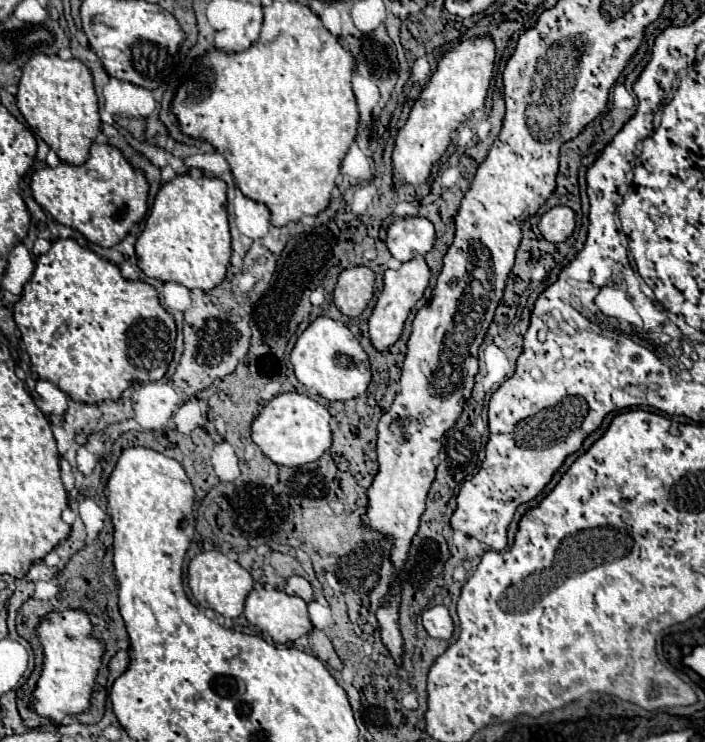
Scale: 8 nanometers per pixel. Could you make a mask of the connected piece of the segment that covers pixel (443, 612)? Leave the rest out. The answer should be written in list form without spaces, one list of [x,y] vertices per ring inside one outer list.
[[[434,606],[422,612],[422,624],[432,638],[450,640],[454,634],[454,622],[444,606]]]

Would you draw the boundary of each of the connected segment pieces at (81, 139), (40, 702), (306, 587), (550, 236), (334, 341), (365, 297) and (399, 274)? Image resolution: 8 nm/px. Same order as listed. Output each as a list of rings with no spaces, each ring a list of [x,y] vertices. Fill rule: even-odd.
[[[48,54],[32,56],[22,70],[16,104],[30,130],[40,136],[62,162],[74,166],[86,162],[88,150],[100,134],[100,116],[92,72],[84,62],[76,58],[62,60],[60,56]]]
[[[78,608],[46,614],[46,618],[36,626],[36,634],[44,648],[44,668],[36,688],[32,690],[32,708],[38,716],[50,718],[52,726],[60,726],[62,718],[86,712],[90,708],[90,698],[106,644],[94,638],[90,614]]]
[[[294,576],[286,582],[286,594],[294,594],[300,596],[304,602],[312,602],[314,594],[312,594],[312,586],[308,580],[304,580],[302,576]]]
[[[556,206],[552,210],[548,210],[540,222],[538,228],[542,232],[542,236],[548,242],[564,242],[568,236],[572,236],[574,228],[576,228],[576,218],[574,218],[574,210],[568,206]]]
[[[328,316],[316,318],[302,332],[290,354],[290,362],[296,378],[308,390],[316,390],[322,398],[330,402],[346,402],[356,396],[362,396],[372,378],[370,362],[366,352],[360,348],[360,342],[342,322],[336,322]]]
[[[354,266],[340,272],[334,288],[334,304],[344,316],[360,316],[374,296],[374,272]]]
[[[412,258],[410,262],[404,262],[400,266],[400,270],[386,270],[384,290],[382,290],[382,294],[380,294],[376,306],[374,306],[374,312],[370,316],[370,322],[368,322],[370,342],[378,352],[384,352],[394,342],[398,342],[410,310],[416,306],[416,302],[422,298],[424,290],[428,288],[428,280],[430,280],[430,272],[428,272],[428,266],[426,266],[424,258]]]

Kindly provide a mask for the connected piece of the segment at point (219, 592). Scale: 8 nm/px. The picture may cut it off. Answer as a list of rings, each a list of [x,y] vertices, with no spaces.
[[[218,550],[202,552],[190,560],[188,566],[188,586],[202,608],[210,608],[226,618],[238,618],[244,610],[244,600],[248,592],[254,588],[254,580],[248,570],[238,566],[238,562],[230,560]]]

